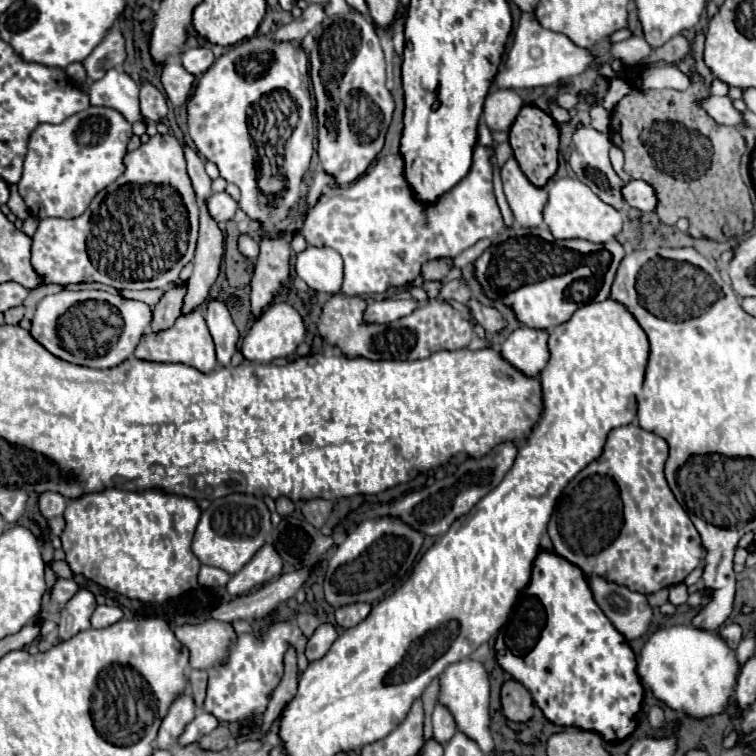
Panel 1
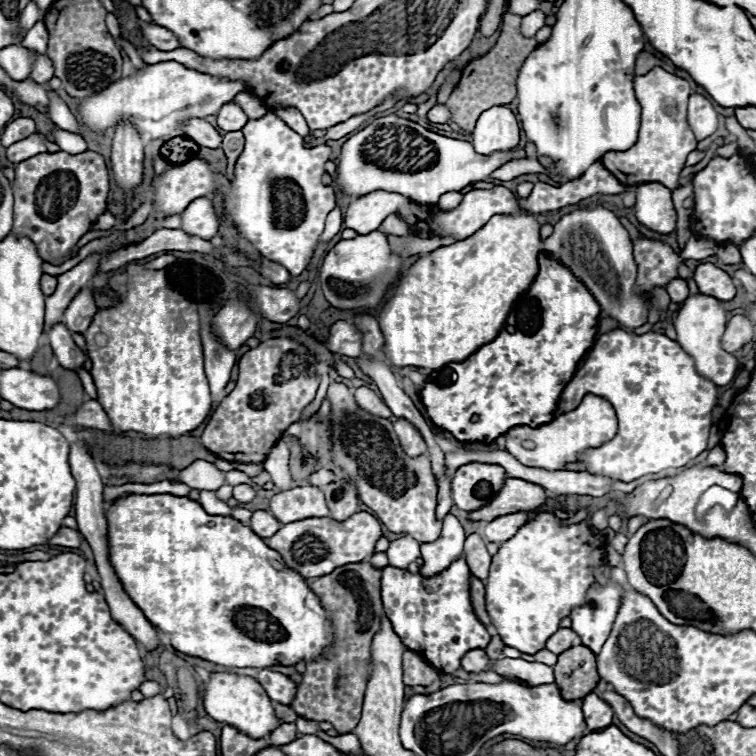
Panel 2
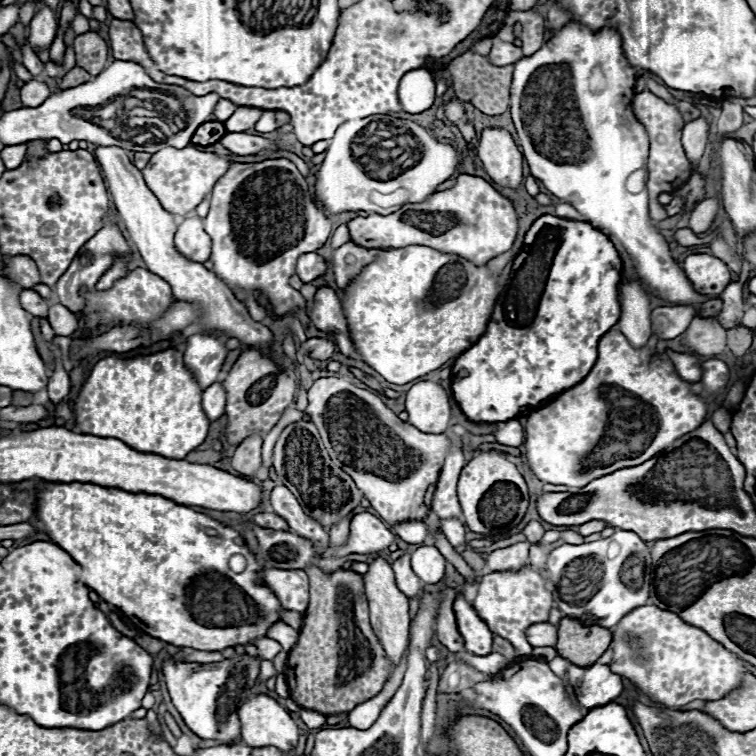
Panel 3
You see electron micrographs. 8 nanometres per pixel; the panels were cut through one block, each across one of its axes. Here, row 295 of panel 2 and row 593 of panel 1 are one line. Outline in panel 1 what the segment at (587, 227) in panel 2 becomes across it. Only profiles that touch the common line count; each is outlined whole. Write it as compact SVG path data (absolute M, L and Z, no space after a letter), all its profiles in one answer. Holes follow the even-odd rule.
M588 574L588 584L596 604L626 640L646 634L652 620L652 608L644 594L632 592L616 582L604 582L604 578L596 578L596 574Z

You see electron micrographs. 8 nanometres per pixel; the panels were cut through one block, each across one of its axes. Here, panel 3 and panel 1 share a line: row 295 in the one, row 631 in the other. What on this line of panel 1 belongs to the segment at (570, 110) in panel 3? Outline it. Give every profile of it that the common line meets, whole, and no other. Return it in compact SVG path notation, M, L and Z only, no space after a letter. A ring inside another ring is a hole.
M670 626L656 630L646 640L636 672L658 700L694 718L704 718L720 714L728 706L728 698L736 686L738 662L736 654L718 634L692 626Z

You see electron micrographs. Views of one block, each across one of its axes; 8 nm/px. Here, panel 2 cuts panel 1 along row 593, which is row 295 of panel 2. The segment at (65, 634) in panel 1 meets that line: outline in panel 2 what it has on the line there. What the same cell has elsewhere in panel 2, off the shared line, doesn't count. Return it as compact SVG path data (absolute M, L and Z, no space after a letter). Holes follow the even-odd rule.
M82 288L80 294L76 294L76 298L70 302L68 310L64 312L64 320L62 324L70 330L70 332L78 332L84 334L86 328L92 322L92 316L96 314L96 304L92 300L92 290L90 288Z

